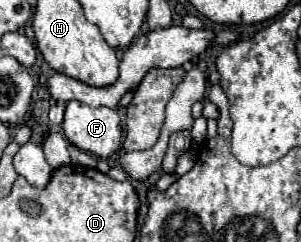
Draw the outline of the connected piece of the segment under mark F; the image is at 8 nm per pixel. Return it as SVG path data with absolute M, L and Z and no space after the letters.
M78 100L68 102L62 122L68 142L96 158L108 158L122 146L124 126L116 110L100 106L92 108Z

